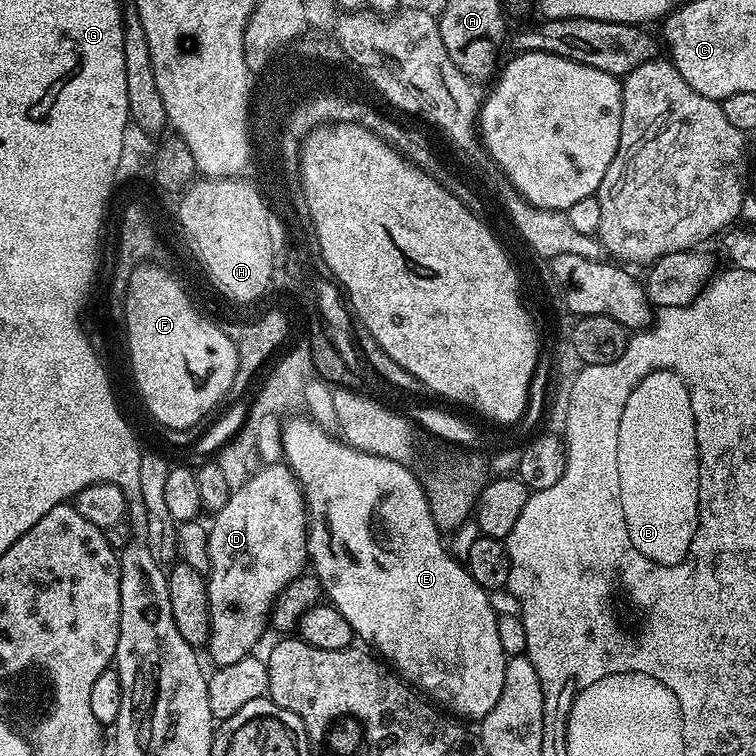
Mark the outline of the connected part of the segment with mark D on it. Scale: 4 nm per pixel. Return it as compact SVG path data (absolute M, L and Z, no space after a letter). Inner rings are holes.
M279 462L277 464L265 464L261 466L250 479L240 488L233 491L232 496L226 502L226 506L222 506L222 510L215 513L213 524L210 524L208 531L208 548L209 548L209 566L211 571L208 572L206 579L208 582L208 613L210 614L210 626L212 633L208 636L206 651L208 656L213 660L216 668L222 666L230 666L230 662L242 662L242 658L253 655L256 643L260 640L260 635L267 629L270 624L272 615L272 605L280 596L280 592L290 582L294 582L305 571L308 559L308 525L310 517L308 514L308 506L304 503L304 492L300 489L300 483L297 482L295 474L288 469L288 465Z

